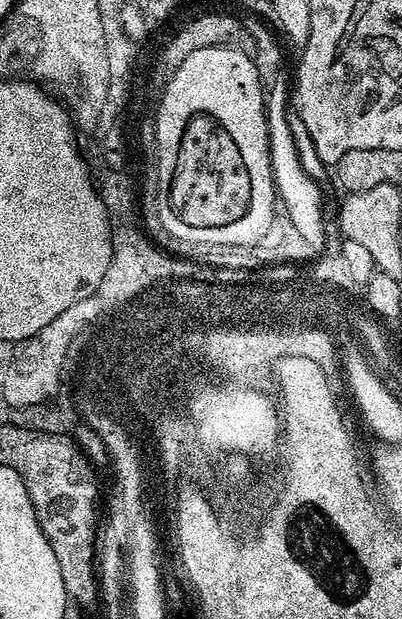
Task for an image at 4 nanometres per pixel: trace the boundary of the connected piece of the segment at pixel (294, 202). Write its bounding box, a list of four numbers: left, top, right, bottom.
[246,19,325,251]

